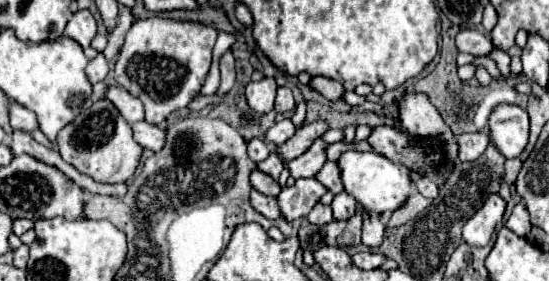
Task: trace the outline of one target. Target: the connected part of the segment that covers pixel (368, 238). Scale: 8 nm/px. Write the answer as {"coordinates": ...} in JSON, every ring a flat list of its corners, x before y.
{"coordinates":[[359,207,359,211,363,213,363,235,361,235,361,243,367,245,367,247,379,247,381,241,383,241,385,225,379,221,377,215,367,213,361,207]]}

